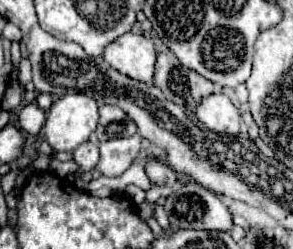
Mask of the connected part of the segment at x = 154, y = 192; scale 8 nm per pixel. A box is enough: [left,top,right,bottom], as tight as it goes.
[145,185,174,203]

